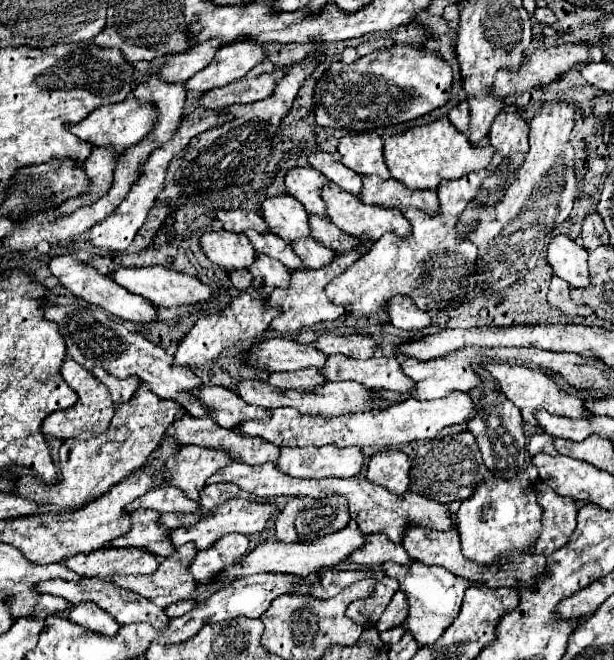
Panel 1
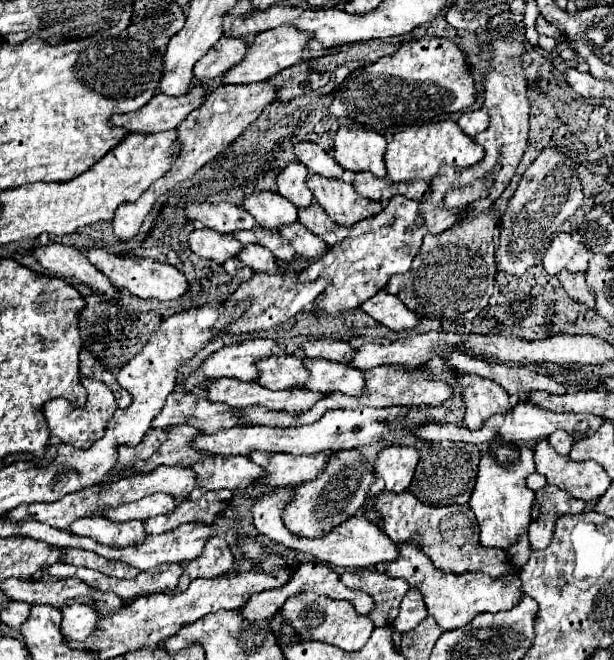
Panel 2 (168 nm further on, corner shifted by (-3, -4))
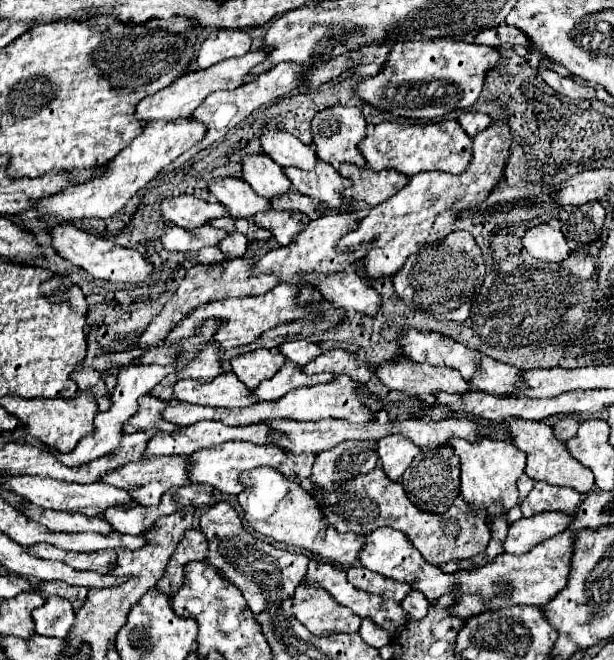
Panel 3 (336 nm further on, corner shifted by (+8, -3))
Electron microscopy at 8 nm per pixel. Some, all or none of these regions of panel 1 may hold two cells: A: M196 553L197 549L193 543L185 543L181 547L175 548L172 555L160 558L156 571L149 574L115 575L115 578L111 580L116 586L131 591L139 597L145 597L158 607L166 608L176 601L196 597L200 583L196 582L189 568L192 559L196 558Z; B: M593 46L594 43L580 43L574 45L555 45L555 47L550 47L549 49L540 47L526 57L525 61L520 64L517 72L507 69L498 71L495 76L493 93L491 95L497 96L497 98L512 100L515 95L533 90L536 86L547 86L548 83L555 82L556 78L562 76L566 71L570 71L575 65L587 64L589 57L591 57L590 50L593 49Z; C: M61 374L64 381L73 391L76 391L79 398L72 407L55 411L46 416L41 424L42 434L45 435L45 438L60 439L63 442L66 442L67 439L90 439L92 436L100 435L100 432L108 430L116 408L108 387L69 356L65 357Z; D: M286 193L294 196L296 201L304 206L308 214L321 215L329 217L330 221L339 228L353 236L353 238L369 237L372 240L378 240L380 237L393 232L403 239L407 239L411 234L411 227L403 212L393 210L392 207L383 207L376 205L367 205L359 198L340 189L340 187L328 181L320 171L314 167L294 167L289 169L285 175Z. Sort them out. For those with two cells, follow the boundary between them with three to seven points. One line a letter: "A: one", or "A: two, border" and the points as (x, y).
A: one
B: one
C: one
D: two, border (333, 185), (325, 187), (319, 193), (327, 215)

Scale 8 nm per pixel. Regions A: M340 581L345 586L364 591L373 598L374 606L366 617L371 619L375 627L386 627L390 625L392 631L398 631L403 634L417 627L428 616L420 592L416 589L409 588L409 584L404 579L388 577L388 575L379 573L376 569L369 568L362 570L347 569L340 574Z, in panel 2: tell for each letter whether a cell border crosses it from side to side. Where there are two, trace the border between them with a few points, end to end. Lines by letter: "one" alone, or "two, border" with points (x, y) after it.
A: two, border (409, 588), (400, 600), (398, 613), (391, 625)

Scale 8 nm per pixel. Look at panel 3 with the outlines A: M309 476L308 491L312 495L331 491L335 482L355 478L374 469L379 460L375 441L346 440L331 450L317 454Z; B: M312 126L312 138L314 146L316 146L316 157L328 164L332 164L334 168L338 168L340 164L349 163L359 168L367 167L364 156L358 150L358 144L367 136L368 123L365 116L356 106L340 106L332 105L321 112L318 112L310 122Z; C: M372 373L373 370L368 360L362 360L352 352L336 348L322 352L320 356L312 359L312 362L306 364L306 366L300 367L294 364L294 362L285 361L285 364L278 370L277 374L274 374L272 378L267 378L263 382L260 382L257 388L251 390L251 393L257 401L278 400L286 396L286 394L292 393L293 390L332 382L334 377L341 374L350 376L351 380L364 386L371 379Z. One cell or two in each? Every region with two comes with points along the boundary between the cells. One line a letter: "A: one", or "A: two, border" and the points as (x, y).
A: one
B: one
C: two, border (301, 367), (306, 374), (328, 372), (334, 376)

